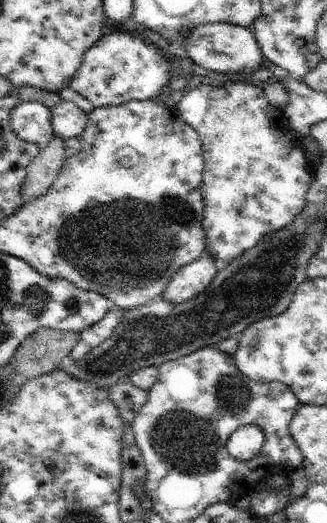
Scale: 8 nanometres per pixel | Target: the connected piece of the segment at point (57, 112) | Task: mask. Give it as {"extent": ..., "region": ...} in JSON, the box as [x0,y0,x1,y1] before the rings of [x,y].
{"extent":[52,101,88,141],"region":[[[62,101],[52,111],[52,128],[57,137],[65,141],[69,138],[80,138],[87,125],[88,115],[75,102]]]}

